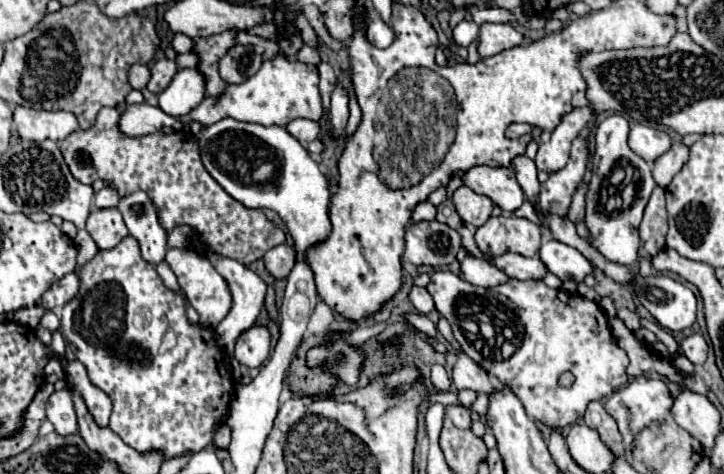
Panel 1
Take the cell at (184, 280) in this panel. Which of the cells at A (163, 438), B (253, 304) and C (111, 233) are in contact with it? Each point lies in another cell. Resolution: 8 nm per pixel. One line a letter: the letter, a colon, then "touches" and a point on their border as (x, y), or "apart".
A: touches (183, 295)
B: touches (225, 283)
C: apart

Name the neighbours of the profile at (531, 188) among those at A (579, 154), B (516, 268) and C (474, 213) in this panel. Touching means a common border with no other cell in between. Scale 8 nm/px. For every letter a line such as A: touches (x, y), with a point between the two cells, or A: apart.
A: touches (538, 193)
B: apart
C: apart

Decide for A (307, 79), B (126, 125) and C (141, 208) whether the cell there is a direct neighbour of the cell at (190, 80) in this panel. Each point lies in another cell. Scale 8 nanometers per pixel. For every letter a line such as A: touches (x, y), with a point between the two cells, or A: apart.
A: touches (193, 109)
B: touches (167, 113)
C: apart

